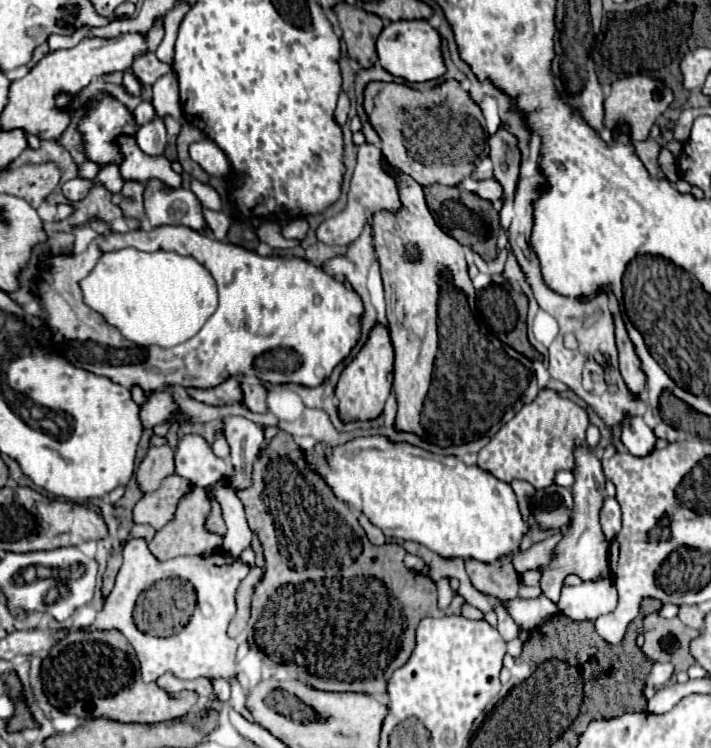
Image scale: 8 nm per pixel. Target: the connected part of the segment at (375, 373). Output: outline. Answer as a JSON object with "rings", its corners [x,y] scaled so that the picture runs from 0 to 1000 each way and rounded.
{"rings":[[[530,432],[516,459],[505,467],[505,472],[494,480],[494,485],[482,493],[477,512],[474,512],[474,533],[477,533],[477,552],[482,563],[494,560],[527,560],[539,552],[539,541],[547,531],[553,515],[553,461],[547,453],[547,440]]]}

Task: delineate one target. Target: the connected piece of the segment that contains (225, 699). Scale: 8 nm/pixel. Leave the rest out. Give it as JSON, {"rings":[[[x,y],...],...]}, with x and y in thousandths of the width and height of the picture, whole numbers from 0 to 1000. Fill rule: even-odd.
{"rings":[[[294,908],[300,926],[297,932],[302,932],[311,940],[322,940],[322,913],[316,908]]]}

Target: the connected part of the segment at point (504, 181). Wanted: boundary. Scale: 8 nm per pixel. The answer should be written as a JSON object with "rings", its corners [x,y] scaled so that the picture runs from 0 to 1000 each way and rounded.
{"rings":[[[707,170],[688,183],[688,213],[693,215],[693,237],[707,250],[705,269],[710,271],[730,239],[730,199],[724,194],[724,183]]]}

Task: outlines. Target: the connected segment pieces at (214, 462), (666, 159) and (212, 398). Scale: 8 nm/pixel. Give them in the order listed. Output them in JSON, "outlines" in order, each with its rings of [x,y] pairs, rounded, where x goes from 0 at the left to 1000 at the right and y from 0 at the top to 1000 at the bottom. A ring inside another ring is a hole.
{"outlines":[[[[280,582],[252,587],[246,606],[246,632],[271,648],[294,651],[314,643],[314,614],[302,611],[294,592]]],[[[930,199],[930,207],[927,207],[927,221],[930,221],[930,226],[932,226],[935,237],[938,237],[944,245],[949,245],[949,242],[955,239],[952,215],[949,215],[949,210],[947,210],[938,199]]],[[[325,504],[316,512],[300,517],[300,520],[263,520],[266,528],[283,539],[291,541],[322,541],[322,539],[339,539],[342,523],[336,517],[336,507]]]]}

